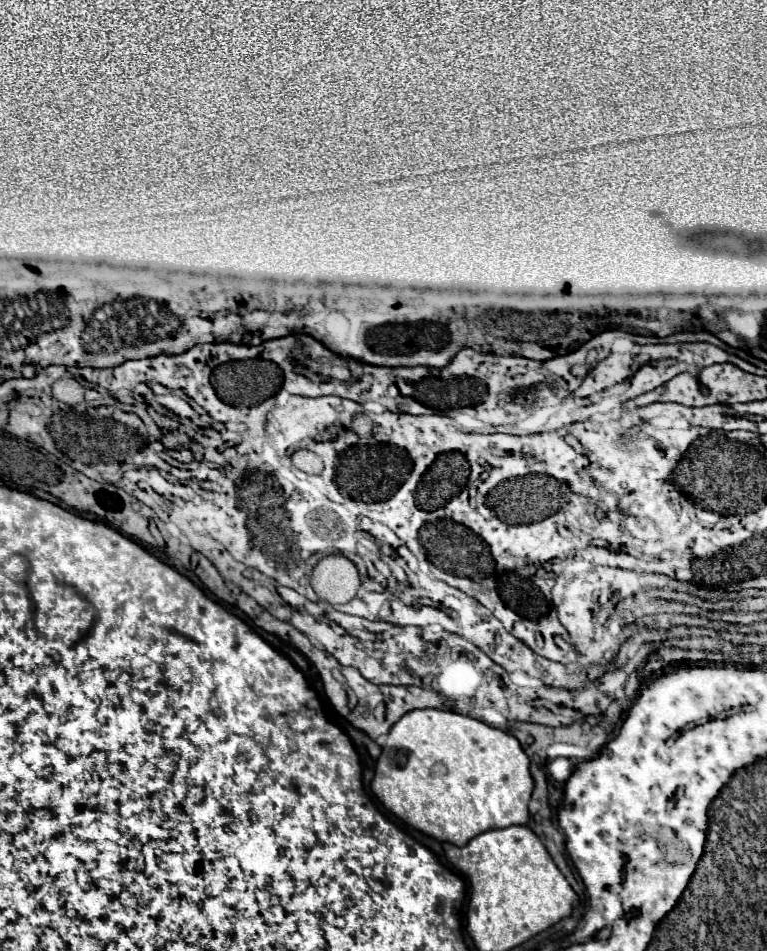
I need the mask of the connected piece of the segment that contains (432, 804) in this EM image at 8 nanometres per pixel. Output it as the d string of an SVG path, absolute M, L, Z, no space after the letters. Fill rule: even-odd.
M417 709L403 715L391 727L383 755L377 759L371 791L393 815L413 829L437 841L463 847L467 841L489 829L525 825L529 821L527 805L533 791L533 779L529 775L529 759L513 735L453 711ZM401 751L407 753L405 765L395 763L395 755Z

